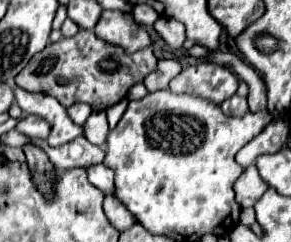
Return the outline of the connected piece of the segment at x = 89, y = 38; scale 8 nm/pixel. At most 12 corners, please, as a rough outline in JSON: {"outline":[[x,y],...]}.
{"outline":[[93,30],[47,44],[17,84],[107,110],[155,66]]}

